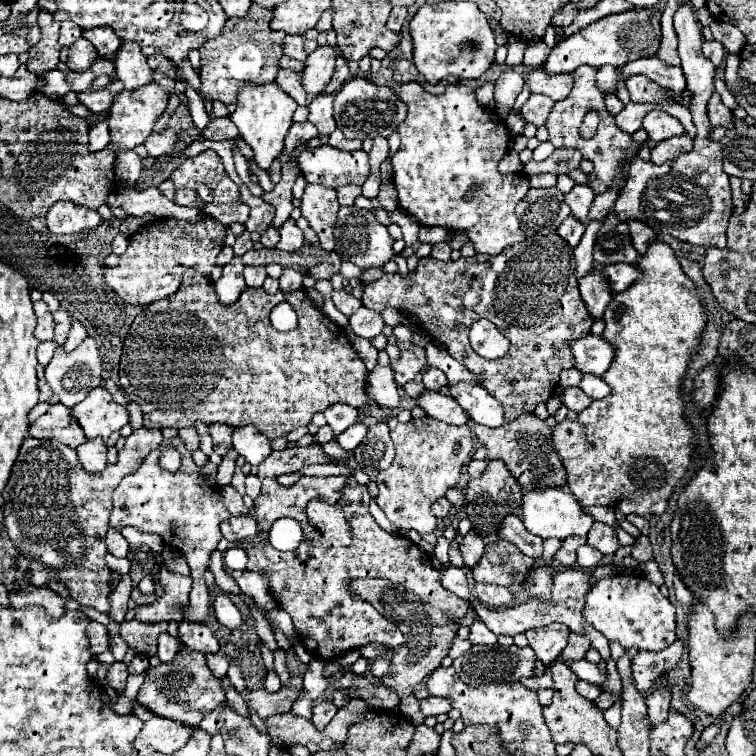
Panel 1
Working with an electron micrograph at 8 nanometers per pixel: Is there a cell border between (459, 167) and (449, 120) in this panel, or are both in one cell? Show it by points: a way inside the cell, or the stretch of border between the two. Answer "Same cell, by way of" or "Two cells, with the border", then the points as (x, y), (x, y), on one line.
Same cell, by way of (456, 167), (452, 150)

